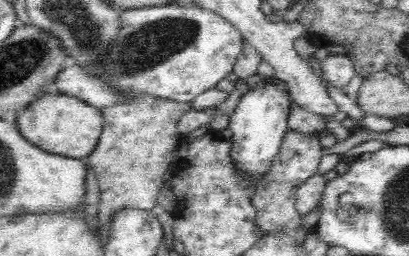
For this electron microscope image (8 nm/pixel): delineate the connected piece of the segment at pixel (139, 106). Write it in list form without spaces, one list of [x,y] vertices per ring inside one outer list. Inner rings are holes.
[[[131,91],[126,93],[131,98],[129,103],[102,110],[102,118],[105,121],[102,134],[95,149],[85,159],[87,165],[90,165],[93,170],[100,191],[98,227],[101,227],[103,235],[109,229],[111,211],[121,209],[121,207],[134,207],[149,211],[157,204],[157,194],[163,187],[163,174],[167,171],[168,165],[172,163],[173,153],[175,153],[180,140],[183,139],[177,132],[177,120],[190,110],[187,104],[166,101],[151,95],[136,95]]]

